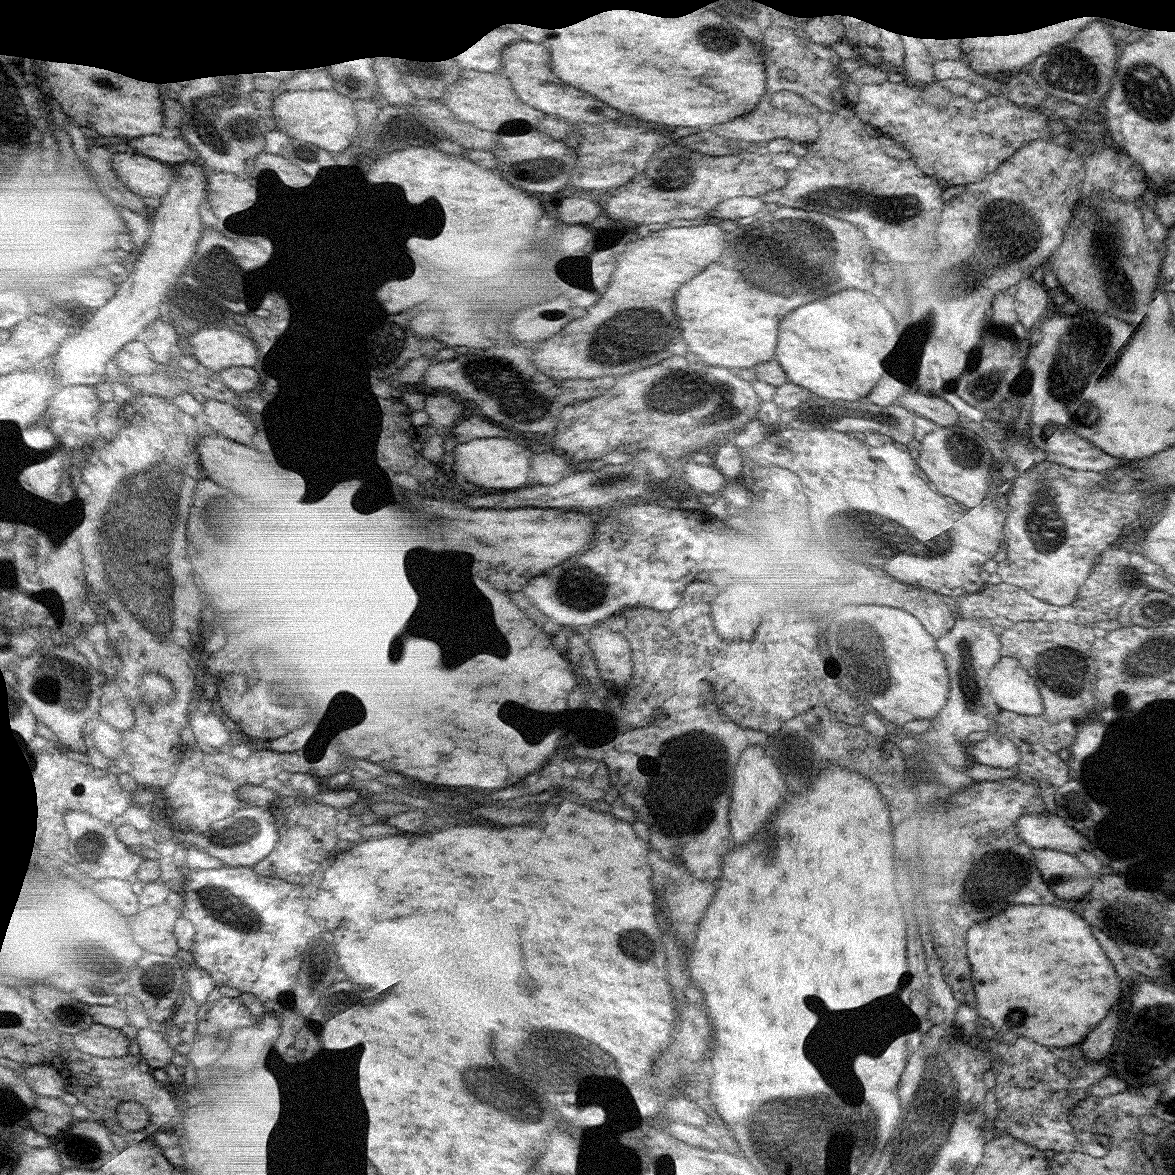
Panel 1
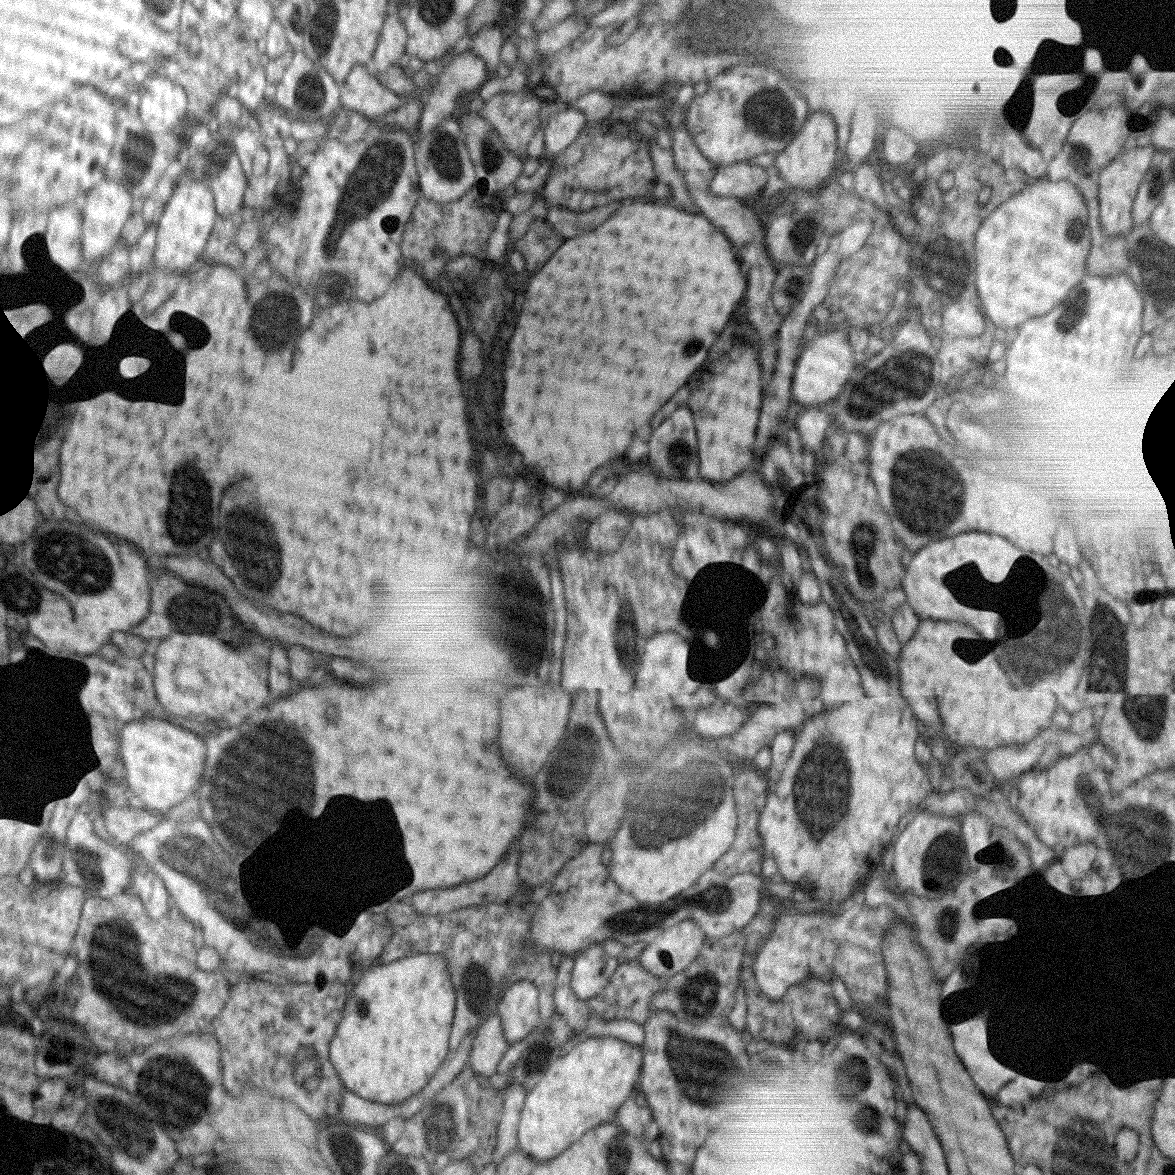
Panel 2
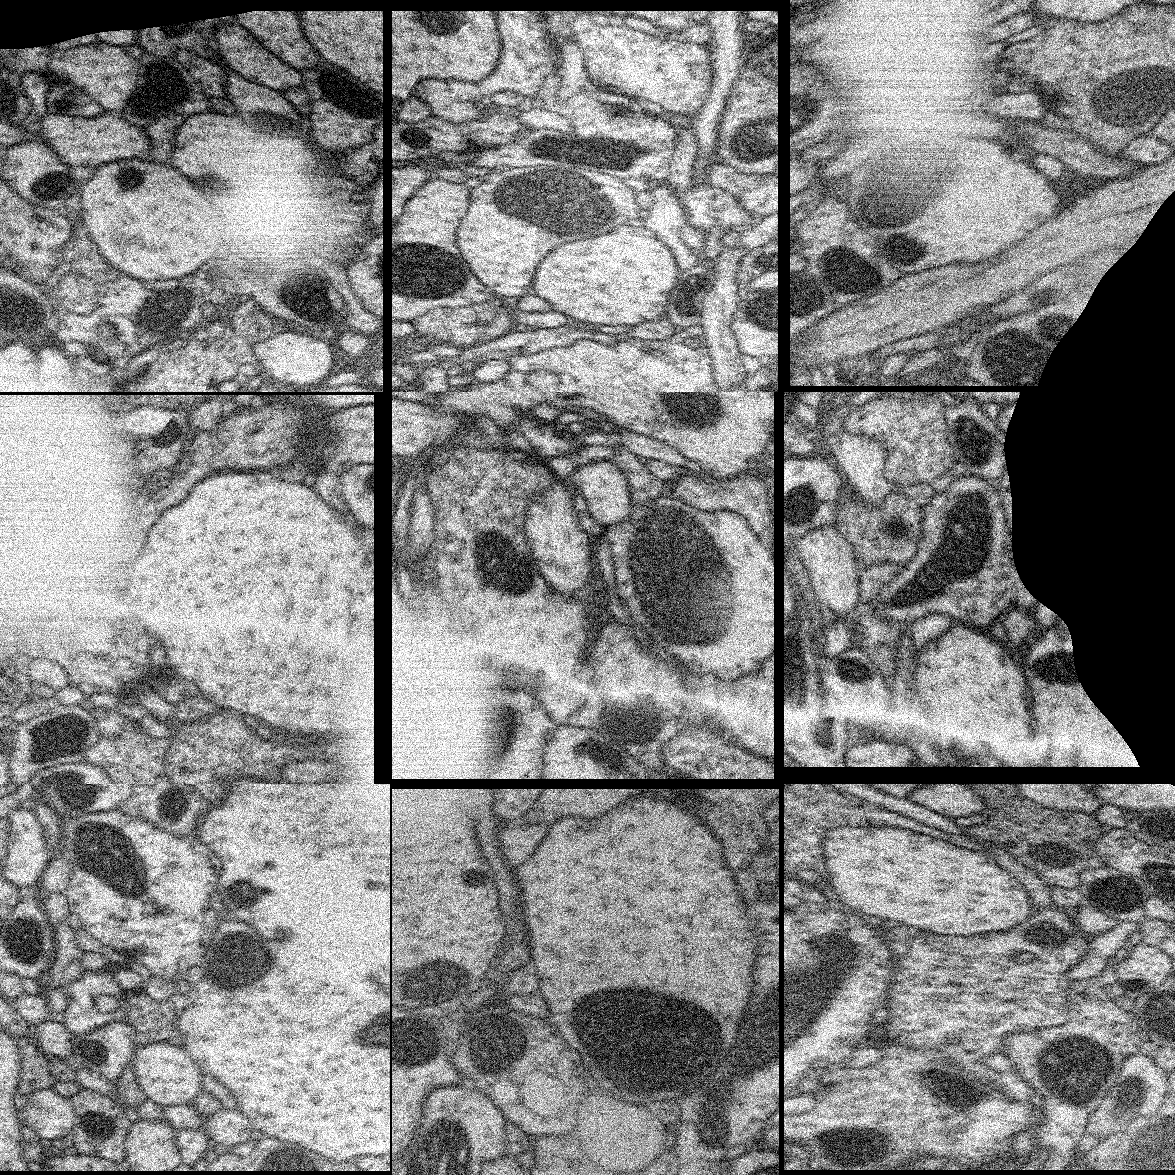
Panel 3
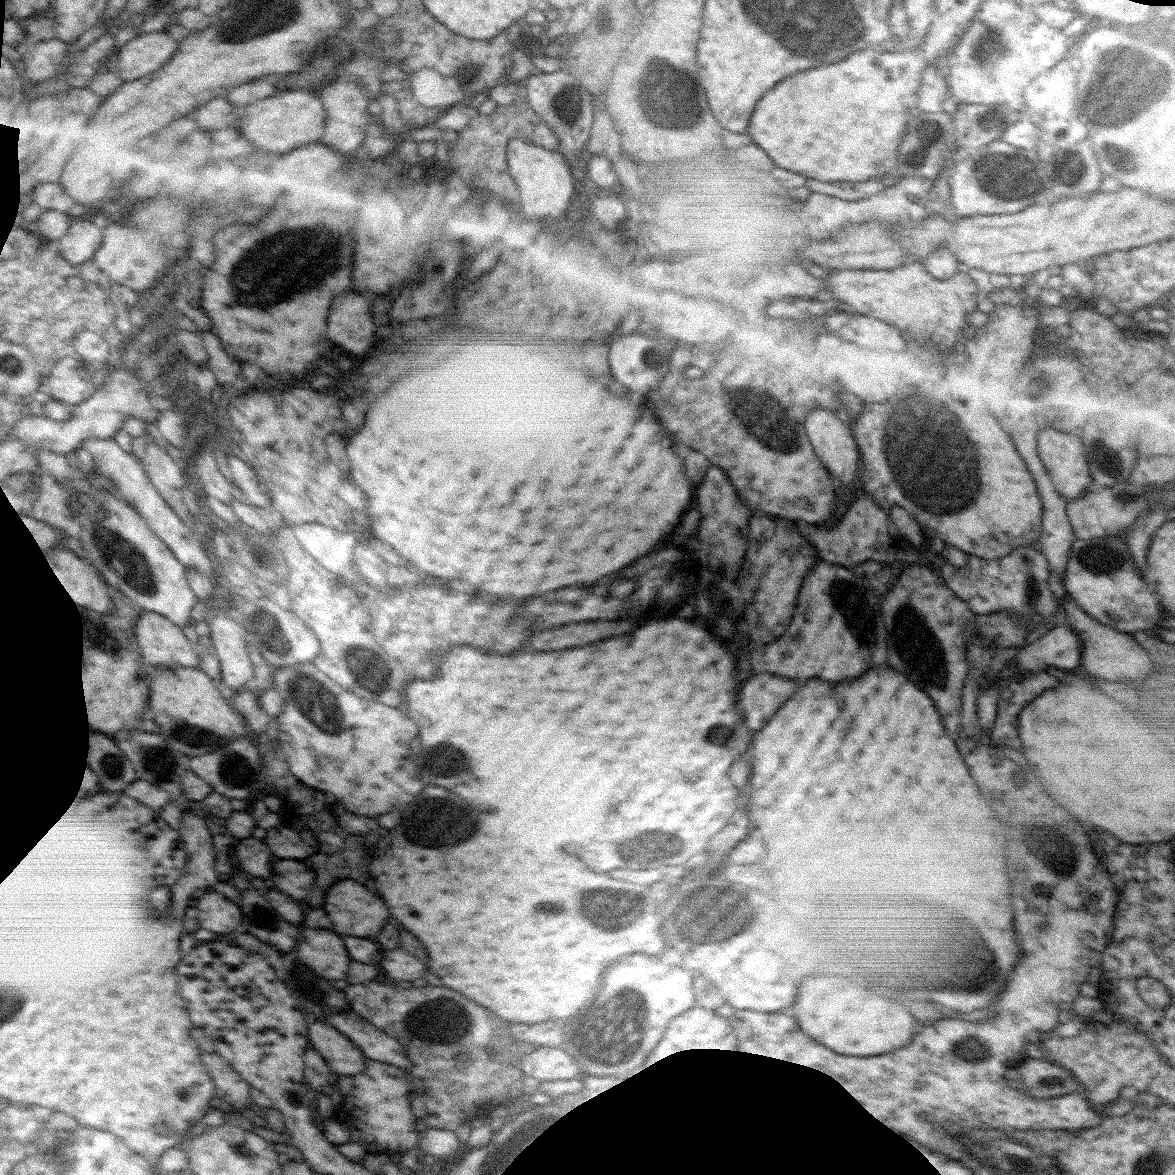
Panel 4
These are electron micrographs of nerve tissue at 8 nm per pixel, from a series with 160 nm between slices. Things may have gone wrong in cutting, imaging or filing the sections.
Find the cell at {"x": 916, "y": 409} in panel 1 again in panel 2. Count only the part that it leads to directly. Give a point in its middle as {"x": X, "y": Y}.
{"x": 977, "y": 833}

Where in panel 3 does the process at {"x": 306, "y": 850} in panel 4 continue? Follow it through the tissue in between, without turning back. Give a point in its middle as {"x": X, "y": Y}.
{"x": 81, "y": 1016}

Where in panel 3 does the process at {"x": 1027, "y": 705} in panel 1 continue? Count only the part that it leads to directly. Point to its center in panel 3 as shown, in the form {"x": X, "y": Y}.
{"x": 833, "y": 571}

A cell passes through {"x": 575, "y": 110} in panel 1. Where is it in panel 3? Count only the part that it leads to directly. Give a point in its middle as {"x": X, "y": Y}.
{"x": 272, "y": 25}

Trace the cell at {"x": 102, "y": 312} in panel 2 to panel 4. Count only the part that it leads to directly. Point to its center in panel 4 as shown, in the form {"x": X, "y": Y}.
{"x": 400, "y": 966}

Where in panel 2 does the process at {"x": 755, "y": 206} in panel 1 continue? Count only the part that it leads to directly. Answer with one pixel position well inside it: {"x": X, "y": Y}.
{"x": 1067, "y": 551}

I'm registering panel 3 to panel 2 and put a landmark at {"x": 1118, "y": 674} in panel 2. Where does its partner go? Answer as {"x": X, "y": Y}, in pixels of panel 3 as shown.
{"x": 595, "y": 142}

